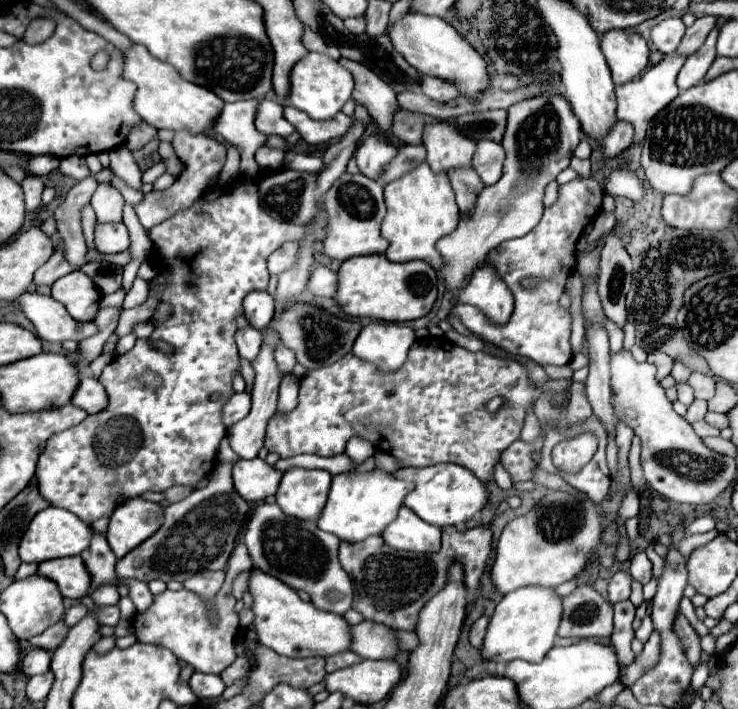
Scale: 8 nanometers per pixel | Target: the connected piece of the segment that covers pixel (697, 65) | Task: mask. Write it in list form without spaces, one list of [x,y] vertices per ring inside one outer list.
[[[714,27],[714,29],[710,31],[710,35],[706,37],[704,45],[702,45],[694,55],[690,55],[690,57],[686,59],[684,67],[682,67],[680,73],[678,73],[678,87],[680,87],[682,91],[686,91],[688,87],[698,85],[698,83],[704,79],[708,67],[710,67],[712,61],[716,59],[716,37],[718,37],[718,31],[720,31],[720,27]]]

